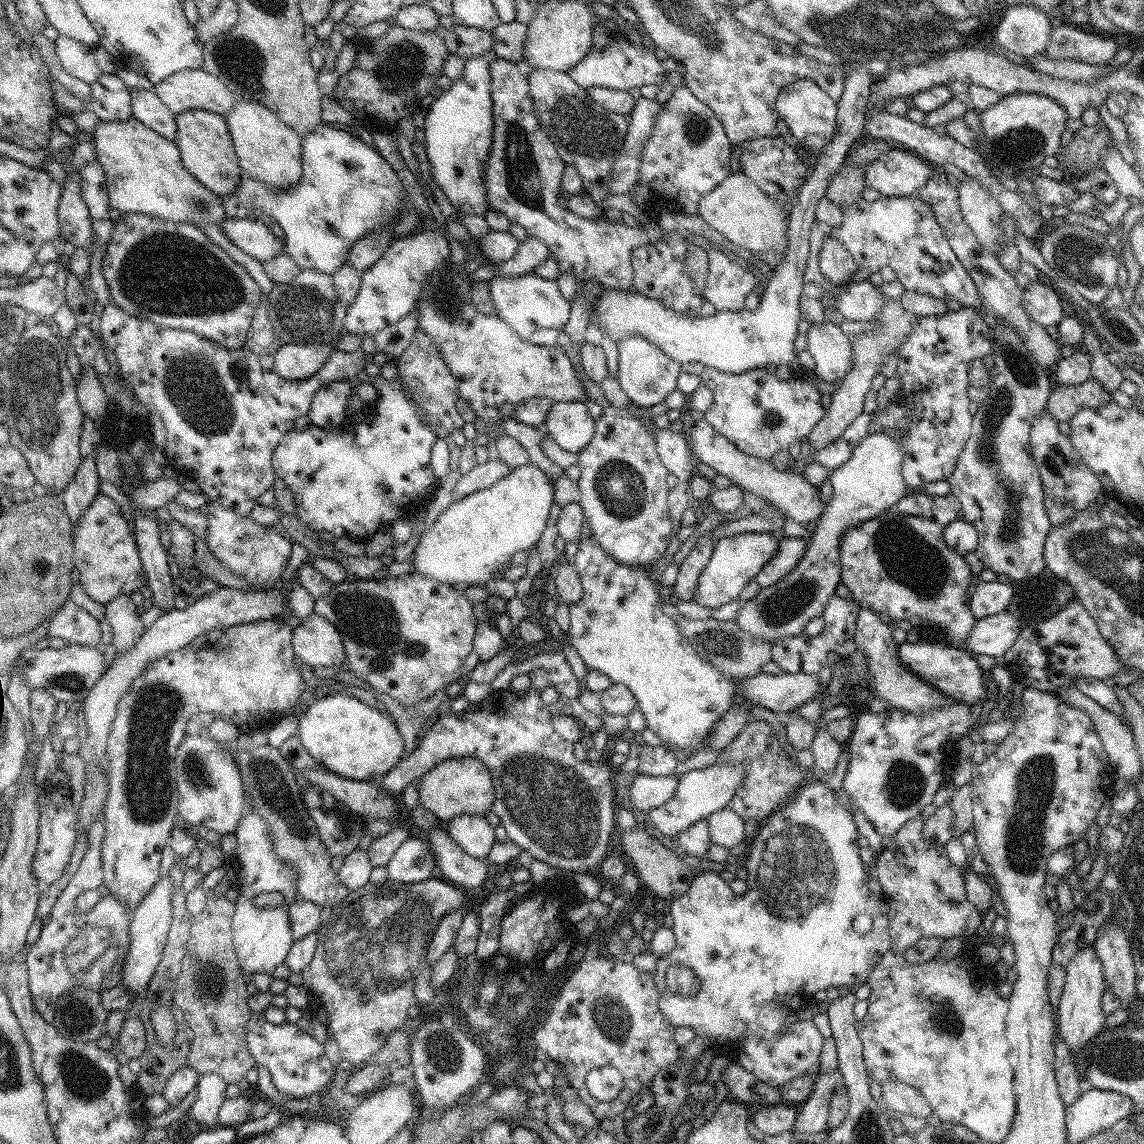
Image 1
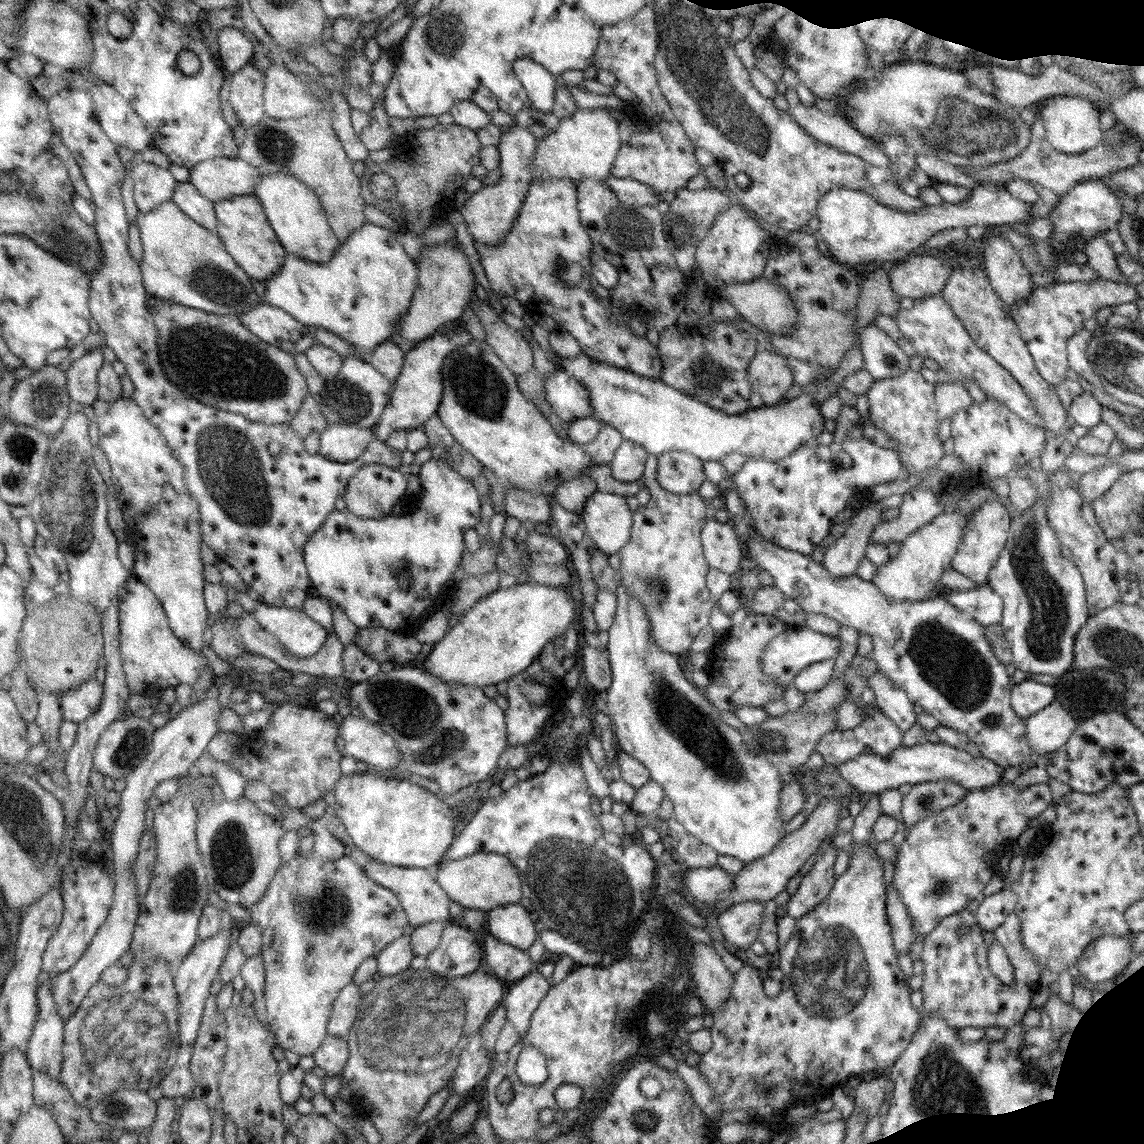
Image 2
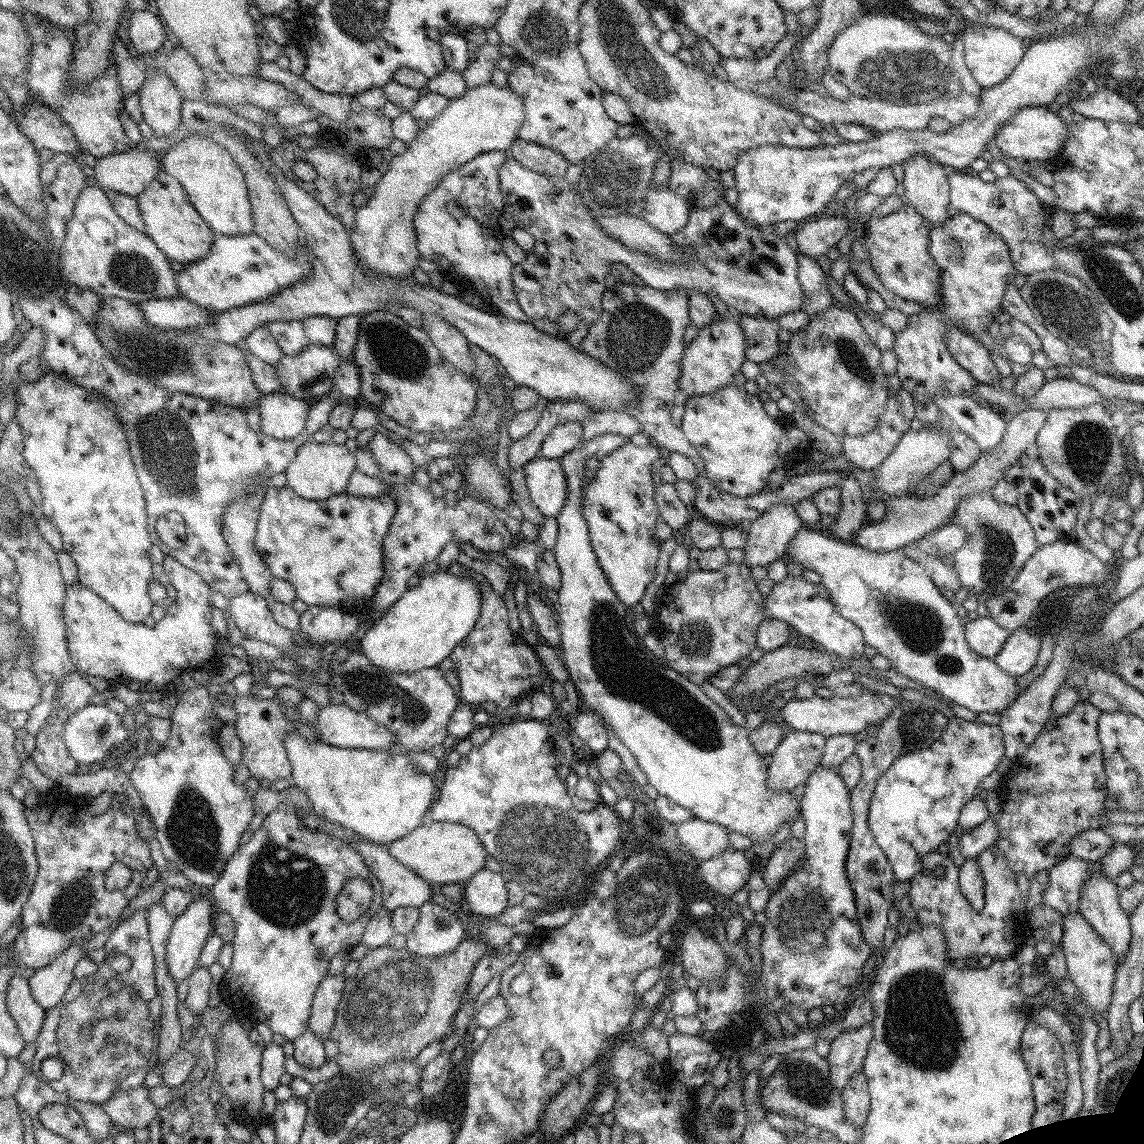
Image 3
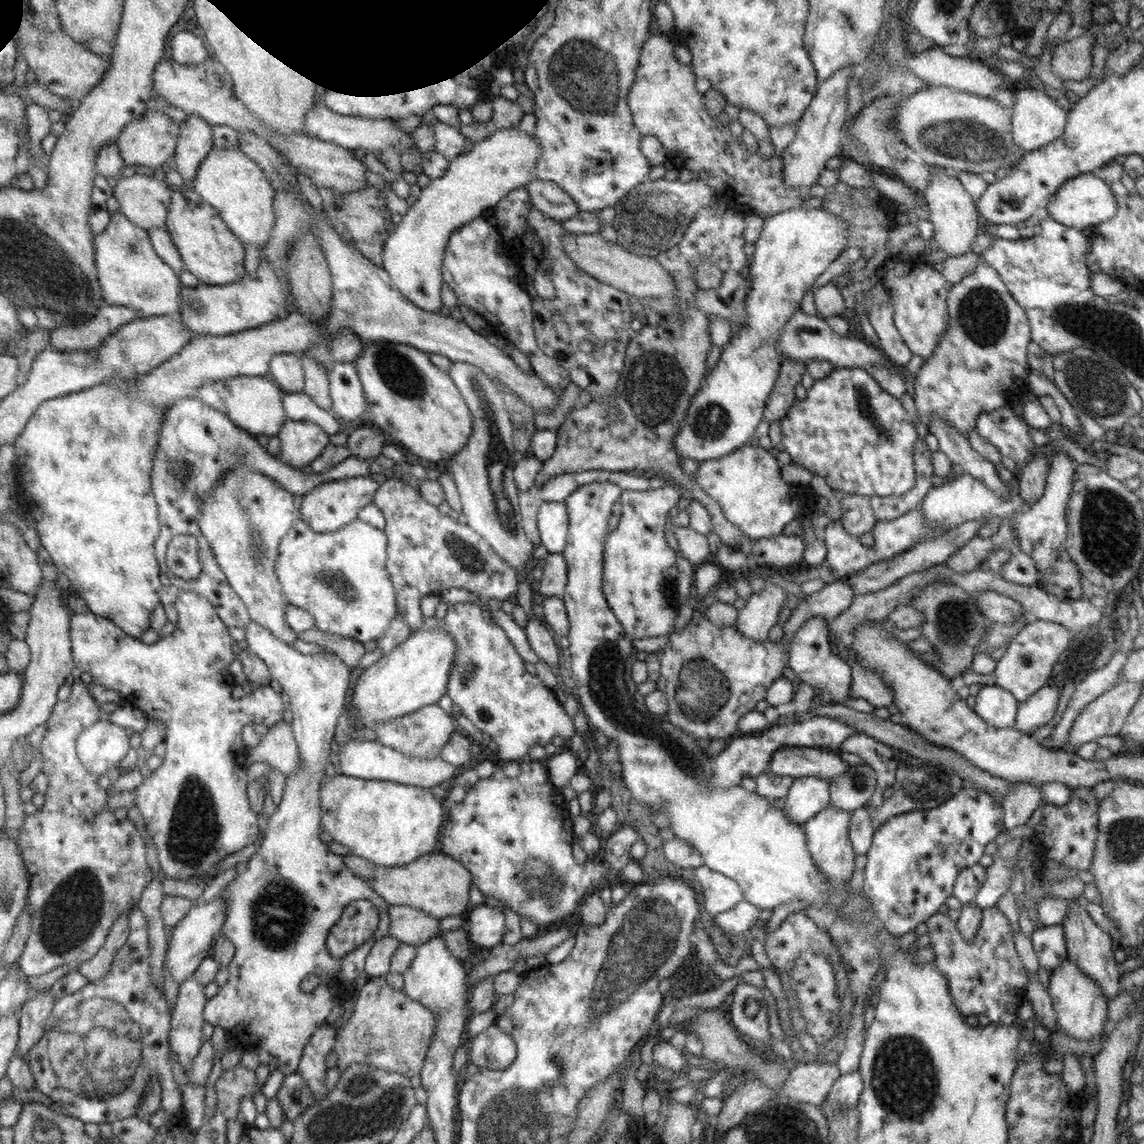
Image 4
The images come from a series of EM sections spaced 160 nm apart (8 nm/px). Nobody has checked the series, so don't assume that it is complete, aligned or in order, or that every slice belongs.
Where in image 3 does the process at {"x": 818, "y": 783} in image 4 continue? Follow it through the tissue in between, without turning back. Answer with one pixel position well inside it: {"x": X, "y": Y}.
{"x": 798, "y": 754}

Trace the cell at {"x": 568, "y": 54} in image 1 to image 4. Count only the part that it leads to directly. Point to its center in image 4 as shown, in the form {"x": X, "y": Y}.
{"x": 412, "y": 255}

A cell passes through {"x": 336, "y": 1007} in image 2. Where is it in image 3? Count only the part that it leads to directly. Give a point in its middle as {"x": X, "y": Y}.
{"x": 324, "y": 1006}

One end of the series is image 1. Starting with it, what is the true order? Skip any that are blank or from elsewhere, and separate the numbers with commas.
1, 2, 3, 4

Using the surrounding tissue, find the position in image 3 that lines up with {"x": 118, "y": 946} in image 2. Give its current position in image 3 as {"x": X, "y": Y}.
{"x": 90, "y": 939}

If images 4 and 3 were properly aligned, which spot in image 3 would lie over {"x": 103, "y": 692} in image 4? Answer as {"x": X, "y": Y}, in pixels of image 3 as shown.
{"x": 97, "y": 676}

